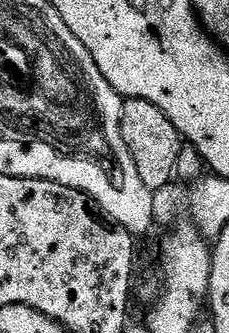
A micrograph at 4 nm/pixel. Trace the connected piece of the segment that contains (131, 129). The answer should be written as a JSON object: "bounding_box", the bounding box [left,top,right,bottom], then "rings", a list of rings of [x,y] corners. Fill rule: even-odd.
{"bounding_box":[120,97,184,190],"rings":[[[135,97],[123,100],[120,135],[124,139],[124,147],[128,147],[128,155],[132,155],[132,160],[136,163],[137,174],[144,186],[156,190],[174,181],[174,172],[182,157],[182,145],[184,149],[184,139],[176,131],[172,119],[168,119],[160,107]]]}

